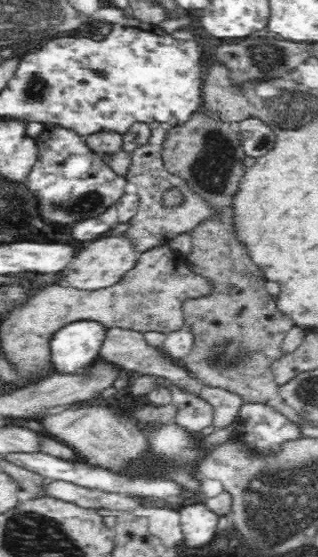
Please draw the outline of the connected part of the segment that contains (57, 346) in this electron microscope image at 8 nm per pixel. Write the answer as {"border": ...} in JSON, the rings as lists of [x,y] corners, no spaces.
{"border":[[[95,320],[74,321],[61,327],[49,341],[53,371],[61,375],[92,374],[107,330]]]}

